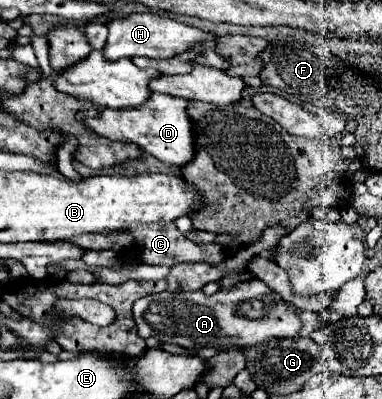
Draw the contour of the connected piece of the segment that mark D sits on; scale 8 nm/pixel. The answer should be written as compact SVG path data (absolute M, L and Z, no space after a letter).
M153 92L153 96L149 96L149 100L141 104L141 108L121 108L121 112L103 108L95 118L87 118L87 128L111 140L137 144L143 152L159 158L161 162L181 168L193 158L193 132L191 120L185 114L185 102L187 100Z

